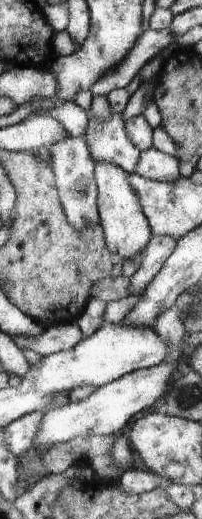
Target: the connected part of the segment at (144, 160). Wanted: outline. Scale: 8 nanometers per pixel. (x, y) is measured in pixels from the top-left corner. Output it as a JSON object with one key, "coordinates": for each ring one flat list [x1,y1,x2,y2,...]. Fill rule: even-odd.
{"coordinates":[[154,147,142,153,136,173,151,181,163,183,179,181,181,176,178,162,171,156,158,152]]}

